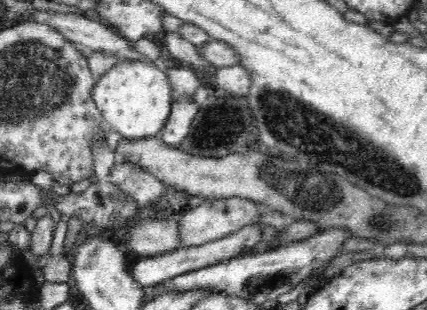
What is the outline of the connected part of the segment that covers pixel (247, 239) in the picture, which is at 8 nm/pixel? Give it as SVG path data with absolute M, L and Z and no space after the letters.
M257 225L245 227L229 236L225 236L225 238L214 240L210 243L202 244L201 246L181 246L173 252L168 252L159 256L144 257L129 267L129 275L131 275L133 281L137 282L145 288L145 290L149 290L170 278L175 278L186 272L206 266L213 266L221 261L228 261L233 258L233 256L237 256L239 252L243 252L243 250L255 246L261 238L263 238L263 234L261 234L261 230Z

